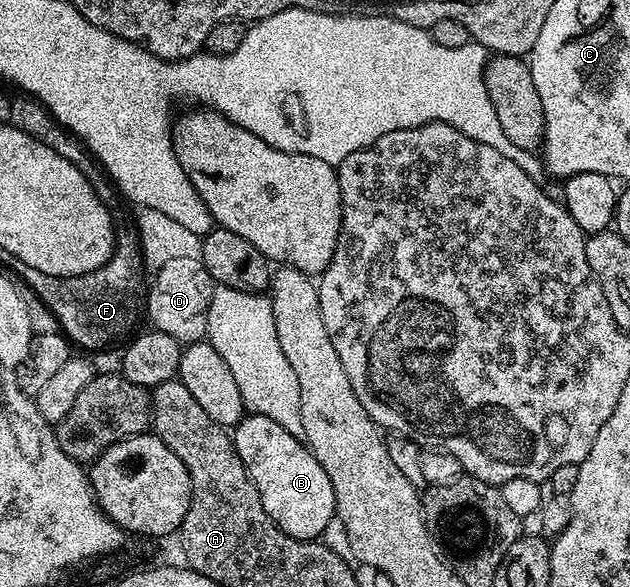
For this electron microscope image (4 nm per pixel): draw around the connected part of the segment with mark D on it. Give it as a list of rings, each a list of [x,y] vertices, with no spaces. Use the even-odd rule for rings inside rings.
[[[200,257],[192,258],[174,258],[166,262],[163,267],[156,270],[154,281],[150,282],[146,294],[146,318],[153,323],[152,328],[156,332],[171,335],[176,341],[183,345],[195,343],[204,340],[207,335],[207,315],[209,314],[210,301],[213,298],[215,282],[211,279],[210,273],[206,271],[205,265]]]

